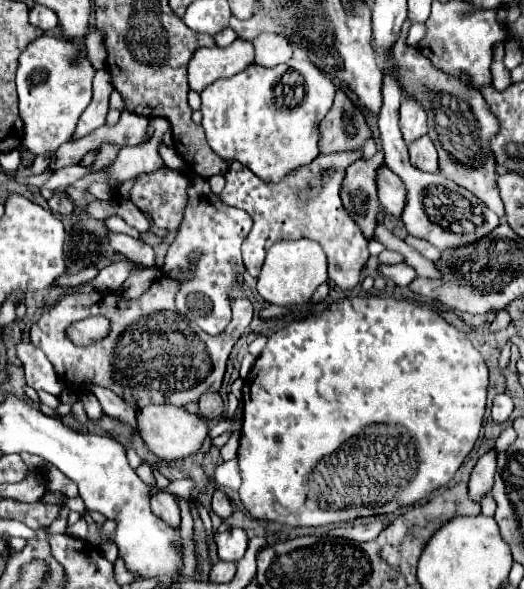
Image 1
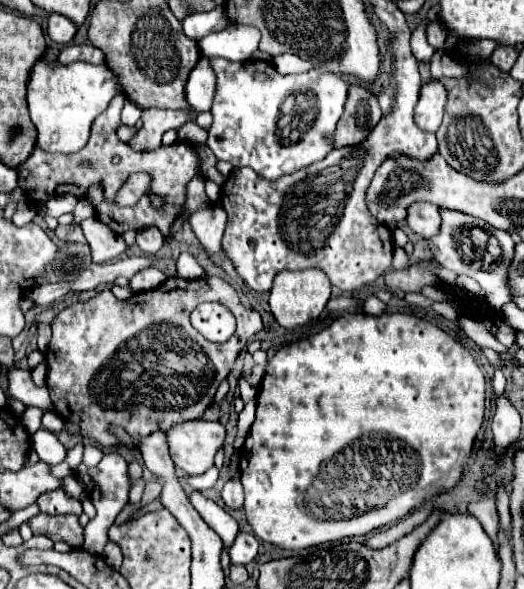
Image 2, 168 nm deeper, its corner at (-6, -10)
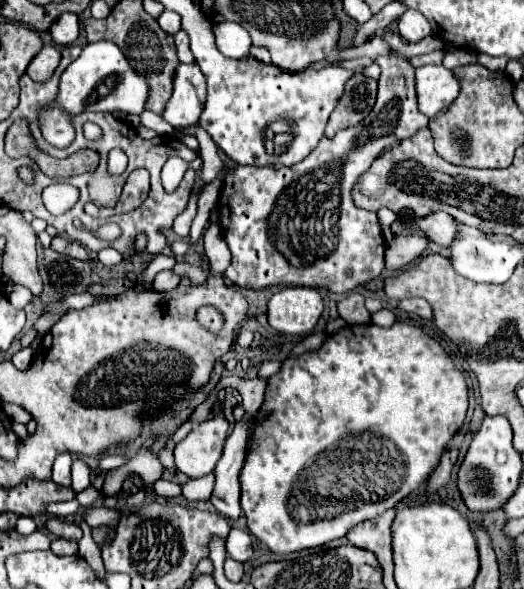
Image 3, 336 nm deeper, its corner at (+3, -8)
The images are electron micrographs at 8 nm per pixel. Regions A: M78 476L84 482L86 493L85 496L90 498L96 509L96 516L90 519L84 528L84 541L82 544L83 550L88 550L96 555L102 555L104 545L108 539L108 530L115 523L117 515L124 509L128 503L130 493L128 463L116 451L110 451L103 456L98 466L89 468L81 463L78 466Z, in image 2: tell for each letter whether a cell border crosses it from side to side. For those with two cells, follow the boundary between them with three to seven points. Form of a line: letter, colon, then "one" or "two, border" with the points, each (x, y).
A: one

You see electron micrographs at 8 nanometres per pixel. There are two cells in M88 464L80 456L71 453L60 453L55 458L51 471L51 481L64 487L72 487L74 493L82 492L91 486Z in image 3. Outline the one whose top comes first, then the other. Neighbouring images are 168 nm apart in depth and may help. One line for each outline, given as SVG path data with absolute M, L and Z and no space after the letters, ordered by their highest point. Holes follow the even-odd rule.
M60 453L55 458L51 471L51 481L64 487L71 487L71 464L74 454Z
M74 456L71 464L71 487L74 493L82 492L92 485L90 470L88 464L81 460L80 456Z

